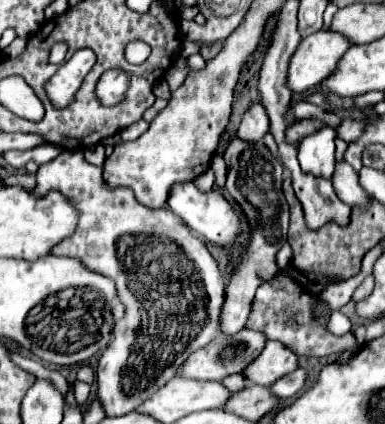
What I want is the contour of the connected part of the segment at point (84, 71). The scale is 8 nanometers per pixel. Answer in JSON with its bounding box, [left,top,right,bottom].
[45,48,96,108]

